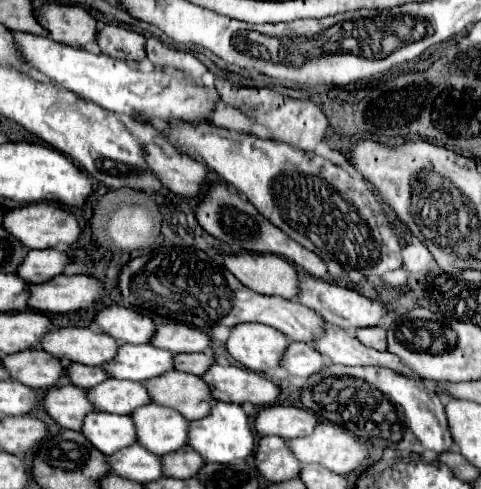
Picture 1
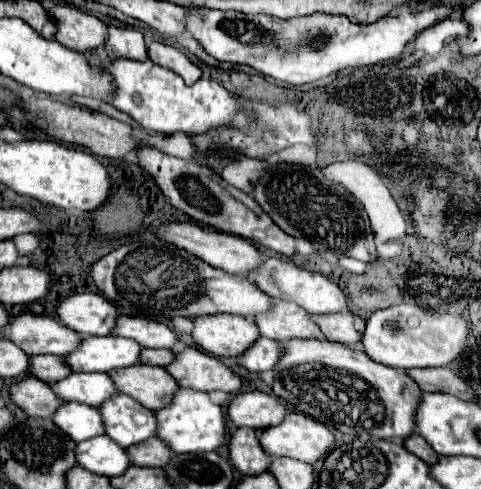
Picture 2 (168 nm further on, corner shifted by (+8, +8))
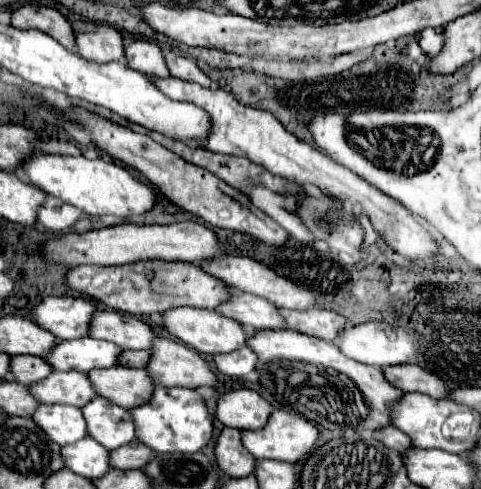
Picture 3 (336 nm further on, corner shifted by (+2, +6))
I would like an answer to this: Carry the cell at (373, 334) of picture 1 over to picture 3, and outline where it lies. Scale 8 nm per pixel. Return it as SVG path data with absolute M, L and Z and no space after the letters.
M310 308L310 310L280 310L286 326L290 330L316 336L320 340L334 340L338 336L338 330L346 326L346 318L332 312L332 310L320 310L320 308Z

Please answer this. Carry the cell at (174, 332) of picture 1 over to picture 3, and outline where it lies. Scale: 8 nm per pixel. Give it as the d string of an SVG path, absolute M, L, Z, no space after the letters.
M96 310L90 320L90 338L108 340L122 350L150 350L154 332L142 320L114 312L114 310Z

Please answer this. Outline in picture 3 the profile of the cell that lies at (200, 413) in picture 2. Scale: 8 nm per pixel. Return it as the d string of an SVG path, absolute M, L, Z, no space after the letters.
M154 386L154 392L152 392L152 398L148 400L148 404L132 408L130 416L136 426L138 442L146 444L148 448L156 450L158 454L198 452L212 438L212 416L206 410L200 394L190 388Z

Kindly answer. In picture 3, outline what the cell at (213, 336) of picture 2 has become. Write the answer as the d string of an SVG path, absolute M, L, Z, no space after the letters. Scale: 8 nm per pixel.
M172 308L162 314L162 326L174 334L180 342L194 348L200 354L224 354L236 350L238 346L246 344L248 332L234 322L232 318L220 316L214 310L200 310L200 308Z

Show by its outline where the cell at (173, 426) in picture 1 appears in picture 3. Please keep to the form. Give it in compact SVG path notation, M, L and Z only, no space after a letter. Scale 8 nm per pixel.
M96 396L82 406L82 414L88 436L106 446L106 450L114 450L134 440L134 424L130 424L128 410Z

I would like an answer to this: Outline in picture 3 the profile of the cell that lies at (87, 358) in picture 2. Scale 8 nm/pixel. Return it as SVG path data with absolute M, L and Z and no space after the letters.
M78 338L78 340L62 340L52 346L52 350L44 356L50 362L52 370L76 370L88 372L92 368L110 368L118 364L118 346L106 340Z

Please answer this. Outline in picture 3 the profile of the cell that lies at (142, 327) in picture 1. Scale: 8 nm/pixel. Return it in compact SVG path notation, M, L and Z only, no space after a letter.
M48 296L36 304L30 314L34 322L54 334L56 340L72 340L88 334L90 314L94 314L94 310L96 306L86 298Z

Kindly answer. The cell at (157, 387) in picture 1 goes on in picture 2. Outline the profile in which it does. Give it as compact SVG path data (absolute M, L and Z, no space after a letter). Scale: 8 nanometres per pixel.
M136 364L120 372L108 372L118 392L132 396L150 410L166 408L172 402L172 394L178 392L178 382L162 366Z

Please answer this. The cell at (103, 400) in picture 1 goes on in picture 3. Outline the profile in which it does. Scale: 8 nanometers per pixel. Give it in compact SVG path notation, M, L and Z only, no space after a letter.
M52 372L40 382L28 386L30 394L42 404L70 404L82 406L94 398L94 388L86 374L78 372Z

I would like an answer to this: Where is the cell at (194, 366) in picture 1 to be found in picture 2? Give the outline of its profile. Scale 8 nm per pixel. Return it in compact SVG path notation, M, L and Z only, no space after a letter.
M146 348L144 356L140 356L142 364L152 364L152 366L168 366L176 360L176 352L168 348Z

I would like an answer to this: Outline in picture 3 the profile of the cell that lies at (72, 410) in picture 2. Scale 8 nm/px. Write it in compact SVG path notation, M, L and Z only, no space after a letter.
M40 404L34 410L32 420L52 442L56 442L60 446L78 442L86 436L86 422L82 418L80 408L76 408L76 406Z

